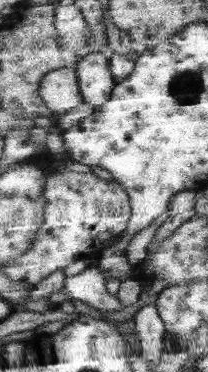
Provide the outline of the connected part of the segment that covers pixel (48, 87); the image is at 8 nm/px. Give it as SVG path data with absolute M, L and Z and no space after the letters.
M70 67L53 70L41 83L40 96L54 116L66 115L84 103L77 69Z

